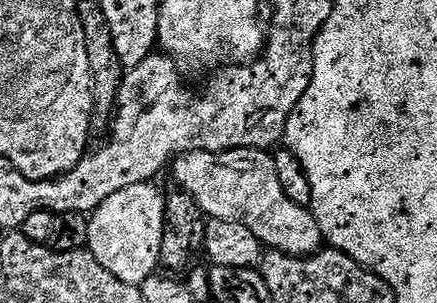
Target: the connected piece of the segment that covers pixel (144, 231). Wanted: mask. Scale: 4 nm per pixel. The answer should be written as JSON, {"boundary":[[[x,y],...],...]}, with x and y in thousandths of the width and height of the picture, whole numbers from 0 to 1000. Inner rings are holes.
{"boundary":[[[346,604],[297,614],[252,640],[201,729],[201,812],[224,868],[279,931],[325,941],[366,871],[375,766],[378,637]]]}

